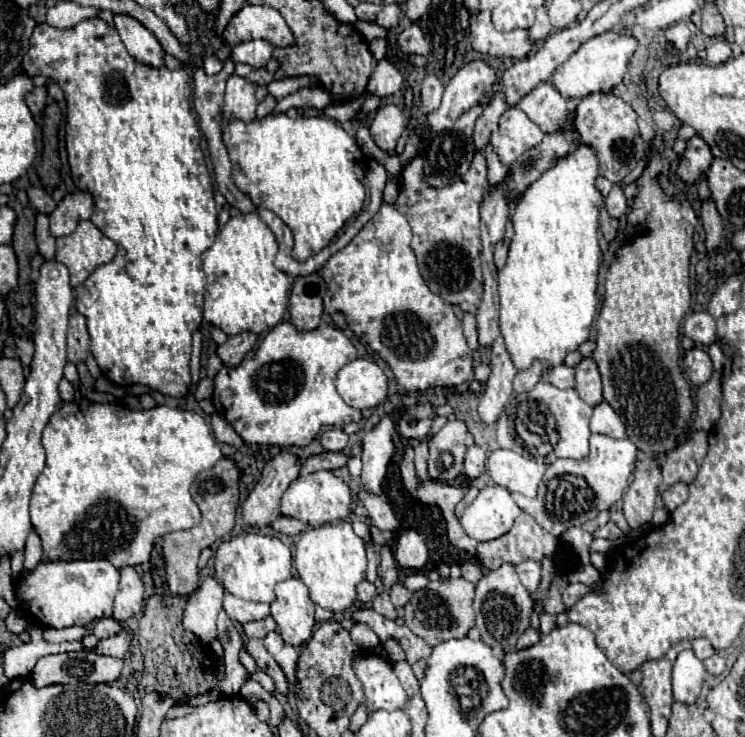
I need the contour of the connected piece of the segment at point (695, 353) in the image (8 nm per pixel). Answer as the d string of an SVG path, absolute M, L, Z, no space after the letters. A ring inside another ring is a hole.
M691 349L685 353L683 357L683 369L685 373L689 375L691 383L693 385L703 385L711 379L711 373L713 373L713 363L707 355L707 351L701 351L701 349Z

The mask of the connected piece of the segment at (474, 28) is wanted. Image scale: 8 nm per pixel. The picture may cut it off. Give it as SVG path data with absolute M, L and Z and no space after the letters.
M479 13L471 17L471 45L475 51L491 57L513 57L523 59L535 43L529 39L527 29L515 29L511 33L501 33L493 27L489 13Z

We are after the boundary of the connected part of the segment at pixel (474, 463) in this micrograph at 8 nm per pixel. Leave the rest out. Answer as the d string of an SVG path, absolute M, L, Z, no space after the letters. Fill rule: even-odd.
M479 445L469 447L467 455L465 455L465 475L469 479L477 479L485 471L485 459L487 459L487 455Z

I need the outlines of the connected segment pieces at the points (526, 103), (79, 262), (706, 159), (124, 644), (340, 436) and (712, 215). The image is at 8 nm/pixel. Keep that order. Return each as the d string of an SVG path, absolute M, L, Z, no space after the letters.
M539 83L517 103L517 107L525 111L527 117L535 121L545 133L559 131L567 125L569 103L551 83Z
M81 221L77 229L57 239L55 259L61 261L71 273L71 285L81 285L95 267L109 263L117 253L117 245L105 237L91 221Z
M695 135L693 139L687 141L687 149L681 155L681 161L677 167L677 177L683 183L693 185L709 169L711 161L713 161L713 155L709 151L709 145L699 135Z
M123 629L119 635L99 641L93 651L99 653L99 655L109 655L109 657L123 659L123 655L125 655L127 649L129 649L129 641L131 641L131 635L129 635L127 629Z
M329 429L319 437L319 443L325 451L343 451L347 447L349 437L343 429Z
M709 199L703 203L703 207L699 213L703 229L707 233L705 237L705 247L707 247L707 253L715 251L719 247L719 241L721 241L721 233L723 233L723 225L721 225L721 217L715 209L715 203Z

